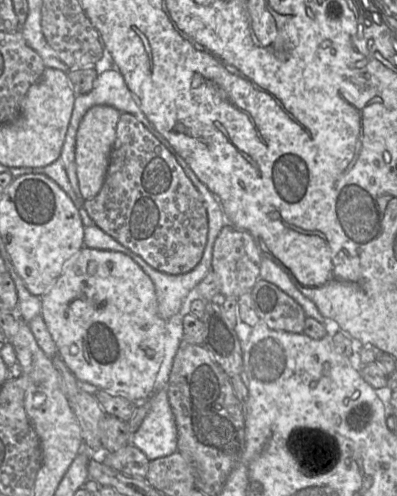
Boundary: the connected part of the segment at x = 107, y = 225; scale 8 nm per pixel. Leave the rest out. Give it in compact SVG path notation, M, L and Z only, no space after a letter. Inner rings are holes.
M121 112L108 170L98 194L84 201L94 223L151 267L168 274L185 274L201 260L208 237L203 197L175 156L133 114Z

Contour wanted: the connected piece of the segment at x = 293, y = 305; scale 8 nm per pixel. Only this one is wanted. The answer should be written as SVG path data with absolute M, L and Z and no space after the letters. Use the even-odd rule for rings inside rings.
M259 279L251 290L255 311L269 328L303 333L307 318L303 308L275 284Z

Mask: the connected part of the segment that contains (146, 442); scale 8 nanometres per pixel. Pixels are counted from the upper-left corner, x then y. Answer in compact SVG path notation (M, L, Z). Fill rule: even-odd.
M168 388L153 393L150 401L151 409L132 436L132 444L152 461L178 451L178 433Z

